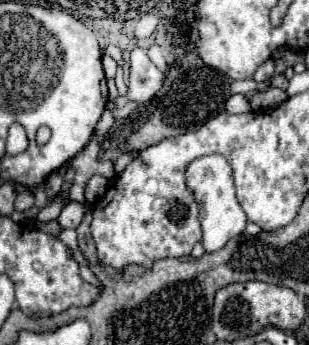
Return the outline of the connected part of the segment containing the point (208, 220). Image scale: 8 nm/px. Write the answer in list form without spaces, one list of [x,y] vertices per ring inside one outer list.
[[[219,154],[201,156],[189,164],[185,176],[187,176],[187,188],[195,196],[195,202],[199,204],[199,224],[203,228],[203,246],[207,252],[217,252],[231,238],[241,234],[247,224],[247,216],[241,210],[236,197],[231,166]]]

